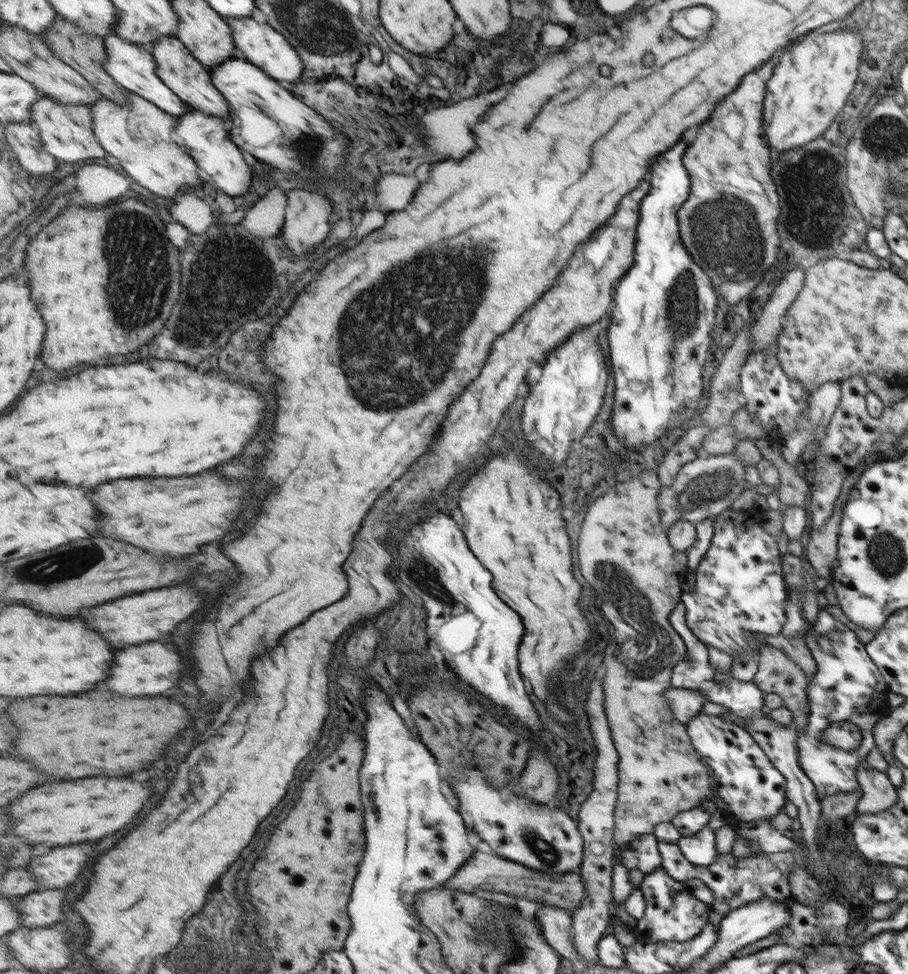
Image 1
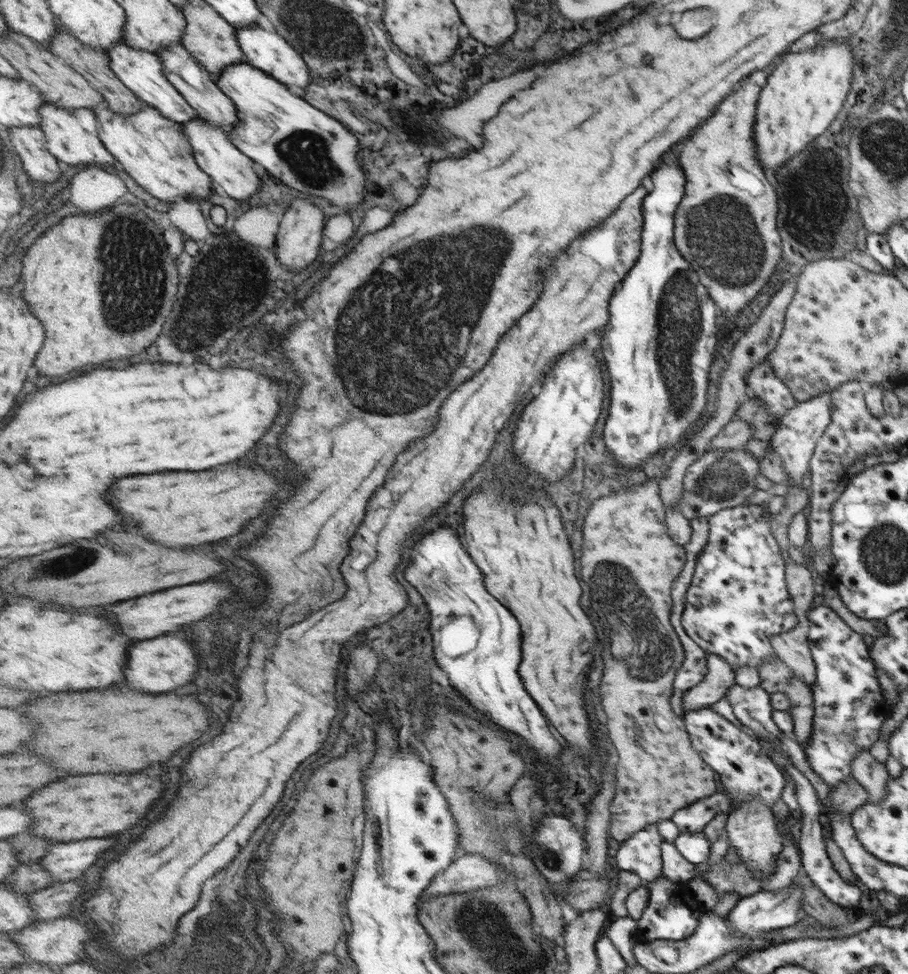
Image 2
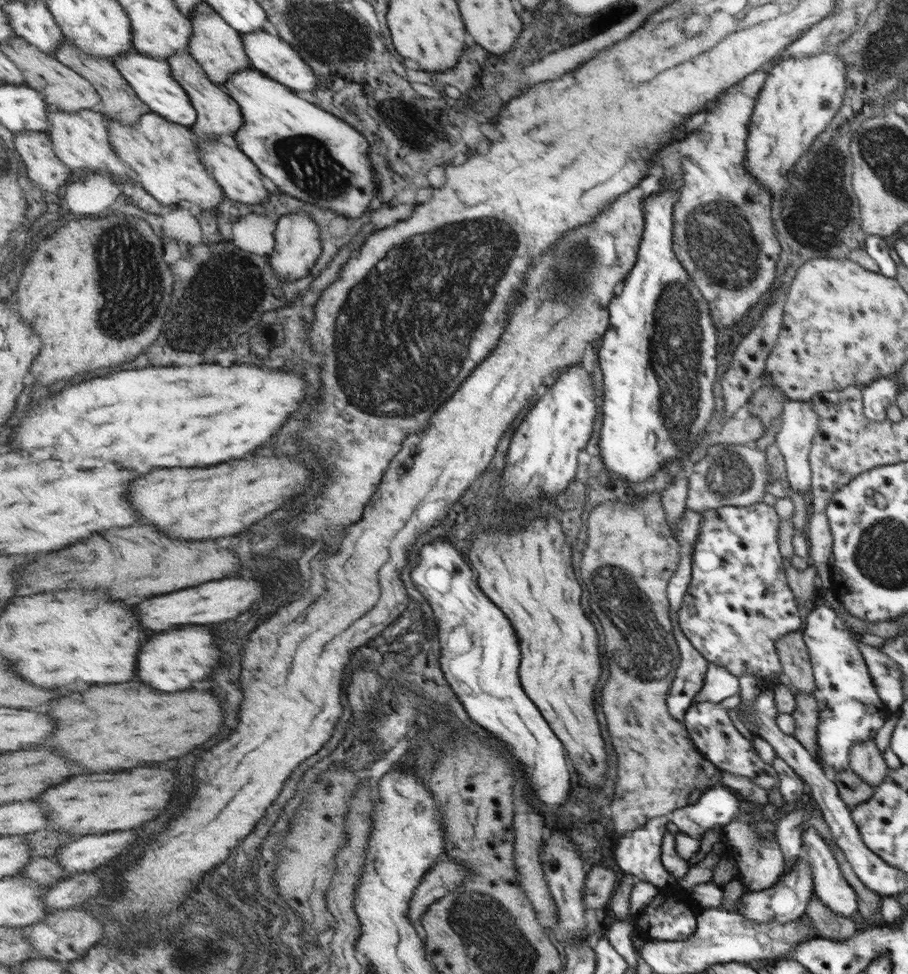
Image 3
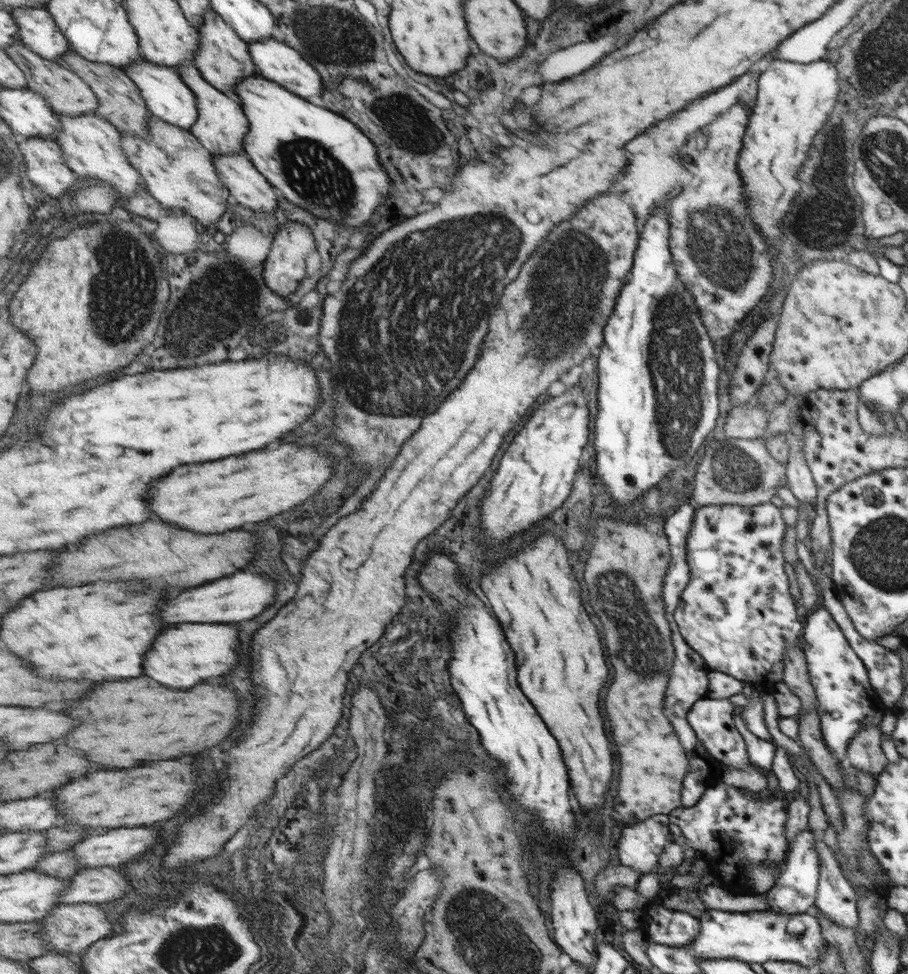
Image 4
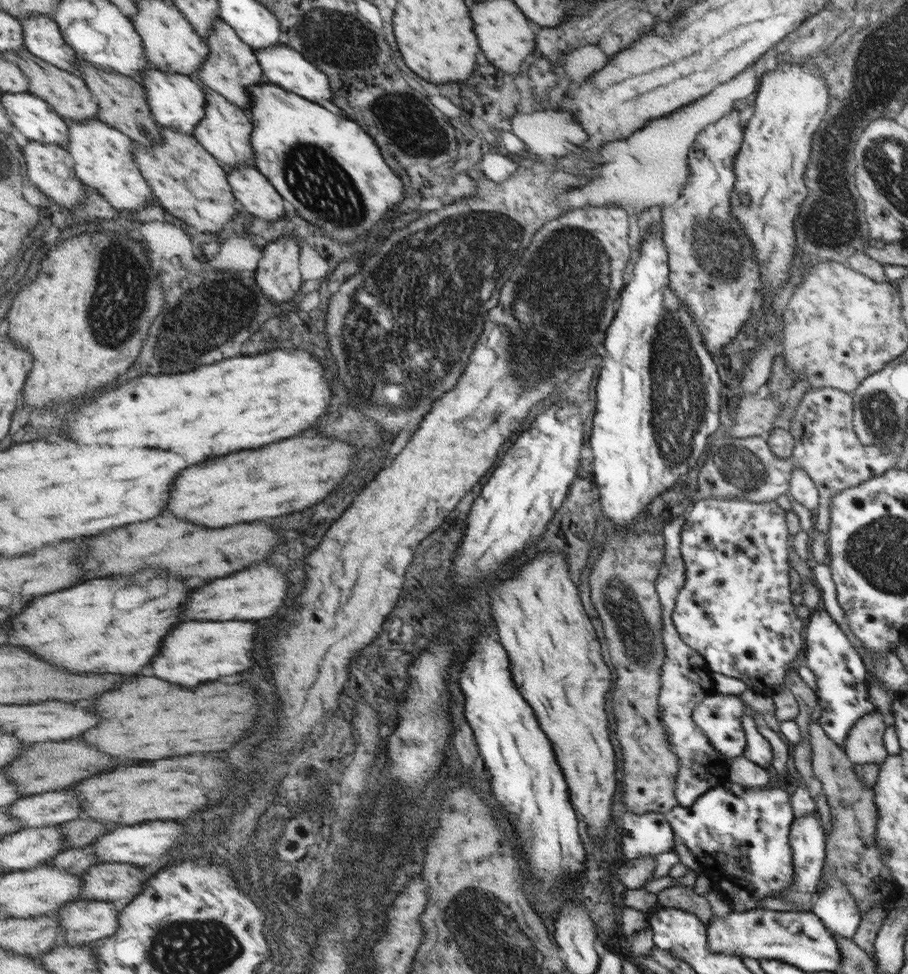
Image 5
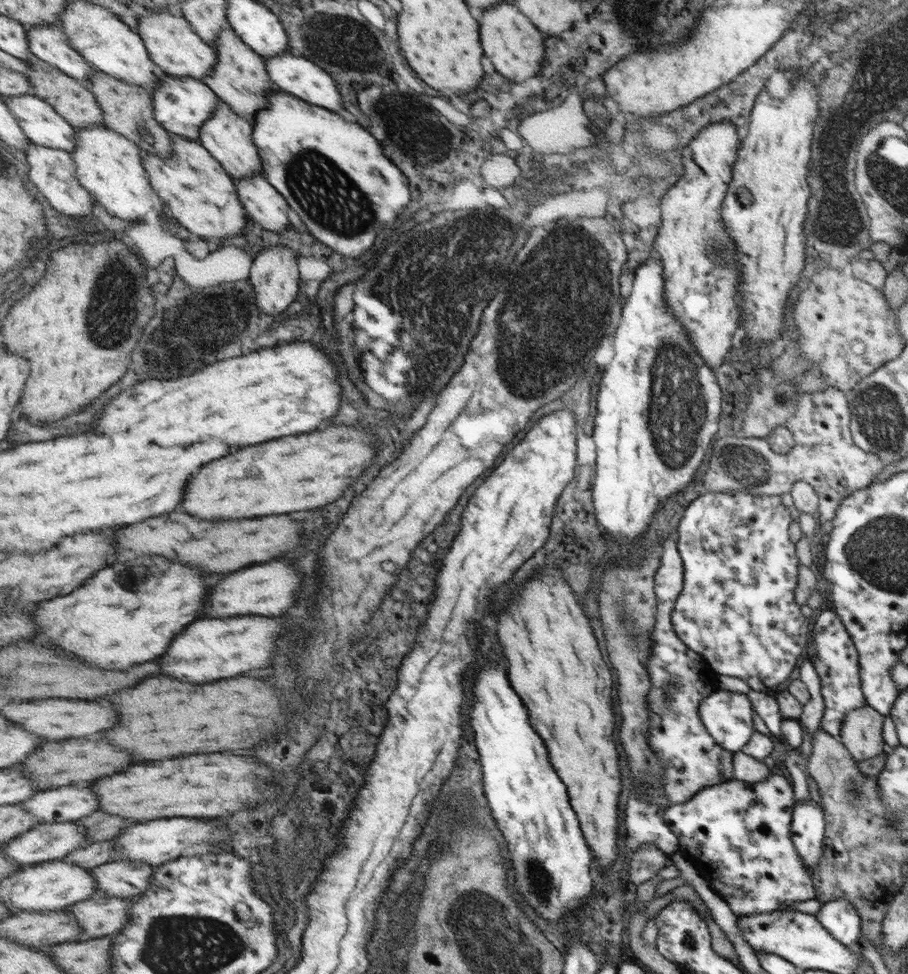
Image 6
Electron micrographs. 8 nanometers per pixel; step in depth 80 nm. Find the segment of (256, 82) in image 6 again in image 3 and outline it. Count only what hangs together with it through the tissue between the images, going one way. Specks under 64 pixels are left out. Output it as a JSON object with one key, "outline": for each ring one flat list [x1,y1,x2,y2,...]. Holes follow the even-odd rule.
{"outline":[[203,1,192,12,193,34,188,51,201,63,208,77,226,91,224,84,232,74,243,69,251,69,250,58,245,50,241,32,235,30,209,3]]}

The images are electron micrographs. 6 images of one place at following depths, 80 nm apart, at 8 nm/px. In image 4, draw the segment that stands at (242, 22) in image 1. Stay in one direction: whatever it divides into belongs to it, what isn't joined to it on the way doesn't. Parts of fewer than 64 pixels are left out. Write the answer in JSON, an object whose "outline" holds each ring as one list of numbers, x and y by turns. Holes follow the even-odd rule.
{"outline":[[277,37,249,43,252,59,256,63,259,74,266,79,279,83,295,94,301,94,303,98,308,100,309,96,319,96,323,92,321,74,297,50,293,50,291,46,287,46,283,42,277,42,275,38]]}

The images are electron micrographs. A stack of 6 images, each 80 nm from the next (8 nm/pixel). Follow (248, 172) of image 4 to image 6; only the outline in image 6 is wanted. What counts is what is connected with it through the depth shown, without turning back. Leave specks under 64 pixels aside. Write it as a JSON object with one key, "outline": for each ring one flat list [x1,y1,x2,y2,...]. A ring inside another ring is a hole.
{"outline":[[264,175,235,179,241,202,250,218,265,230,291,230,288,199]]}

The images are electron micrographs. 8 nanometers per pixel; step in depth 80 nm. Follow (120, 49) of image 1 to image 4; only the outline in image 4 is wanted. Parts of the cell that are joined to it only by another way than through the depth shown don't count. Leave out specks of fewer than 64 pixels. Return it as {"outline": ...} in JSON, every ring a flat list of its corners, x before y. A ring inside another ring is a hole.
{"outline":[[143,58,143,61,137,61,135,65,125,68,125,71,140,87,141,94,145,102,148,103,153,116,187,130,191,130,192,126,196,124,200,116,196,93,184,81,183,75,179,73,177,68,155,64]]}

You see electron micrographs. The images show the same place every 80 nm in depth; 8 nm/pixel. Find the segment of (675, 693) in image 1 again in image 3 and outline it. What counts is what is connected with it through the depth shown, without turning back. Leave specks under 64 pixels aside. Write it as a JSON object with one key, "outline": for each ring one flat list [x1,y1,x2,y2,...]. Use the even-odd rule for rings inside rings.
{"outline":[[708,662,707,672,700,692,693,697,693,703,719,703,725,698,737,695,739,692,738,678,729,674,723,666]]}

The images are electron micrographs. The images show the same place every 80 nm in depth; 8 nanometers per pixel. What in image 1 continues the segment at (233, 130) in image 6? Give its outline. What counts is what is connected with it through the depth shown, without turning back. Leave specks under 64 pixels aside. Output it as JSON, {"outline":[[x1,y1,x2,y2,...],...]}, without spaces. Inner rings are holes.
{"outline":[[177,36,163,37,149,47,158,64,157,70,161,80,178,94,191,107,208,115,231,122,229,101,213,84,211,71,188,49]]}

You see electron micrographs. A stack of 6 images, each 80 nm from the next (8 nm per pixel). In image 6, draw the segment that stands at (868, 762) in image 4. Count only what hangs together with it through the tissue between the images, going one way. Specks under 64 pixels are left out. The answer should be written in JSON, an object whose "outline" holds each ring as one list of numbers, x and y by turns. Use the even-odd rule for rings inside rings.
{"outline":[[867,704,849,711,840,729,839,741,858,762,879,756,885,745,882,716]]}

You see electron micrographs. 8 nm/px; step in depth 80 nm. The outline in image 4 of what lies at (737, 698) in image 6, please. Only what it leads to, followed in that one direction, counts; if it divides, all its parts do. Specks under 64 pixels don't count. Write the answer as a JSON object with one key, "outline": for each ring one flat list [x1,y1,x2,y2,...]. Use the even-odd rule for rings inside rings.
{"outline":[[703,696,700,701,697,701,687,715,687,721,690,723,695,735,703,743,704,749,717,759,721,765,733,768,746,768,753,765,749,760,746,746,742,736,738,733,733,722,733,709,735,706,729,703,728,698,709,698]]}

